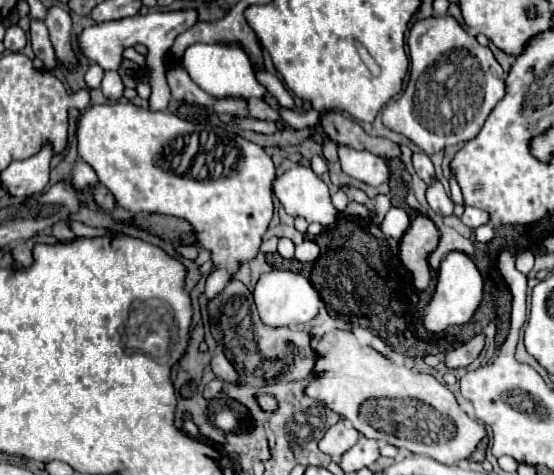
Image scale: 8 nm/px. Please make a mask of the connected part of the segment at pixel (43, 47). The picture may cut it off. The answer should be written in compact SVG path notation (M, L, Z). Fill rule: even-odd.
M31 19L31 45L35 55L43 61L47 71L57 67L57 59L50 42L49 31L41 19Z

